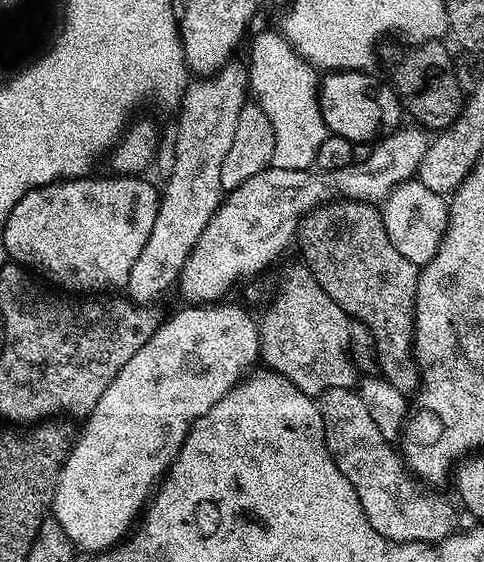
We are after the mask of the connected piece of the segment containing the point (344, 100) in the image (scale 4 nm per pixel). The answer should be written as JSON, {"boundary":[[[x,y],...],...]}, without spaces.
{"boundary":[[[362,69],[357,71],[335,71],[327,74],[320,83],[318,107],[322,110],[327,132],[331,135],[344,137],[349,143],[353,144],[375,144],[398,130],[404,119],[404,108],[393,86],[389,82],[381,83],[380,80],[373,79],[370,73]]]}

